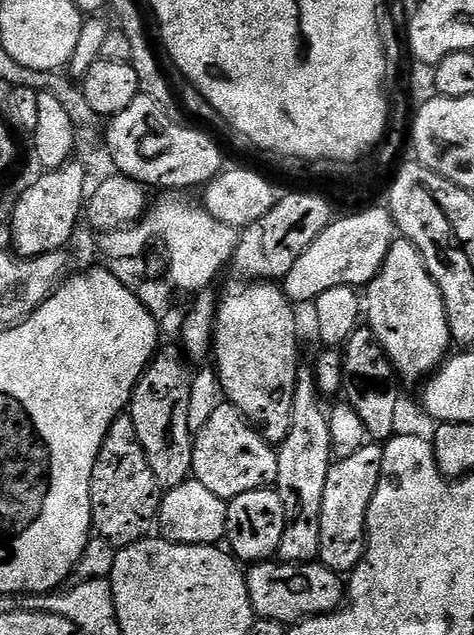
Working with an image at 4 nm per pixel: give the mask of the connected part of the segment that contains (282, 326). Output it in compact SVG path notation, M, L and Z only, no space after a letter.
M243 280L238 283L240 286L231 286L224 298L220 297L217 302L215 313L215 341L213 343L213 362L219 365L219 386L223 389L222 397L231 402L240 412L247 417L248 422L259 431L261 437L269 443L278 444L289 436L289 428L293 420L293 396L297 388L297 376L301 369L299 363L299 326L295 323L295 310L290 298L283 293L282 285L272 284L267 280Z

